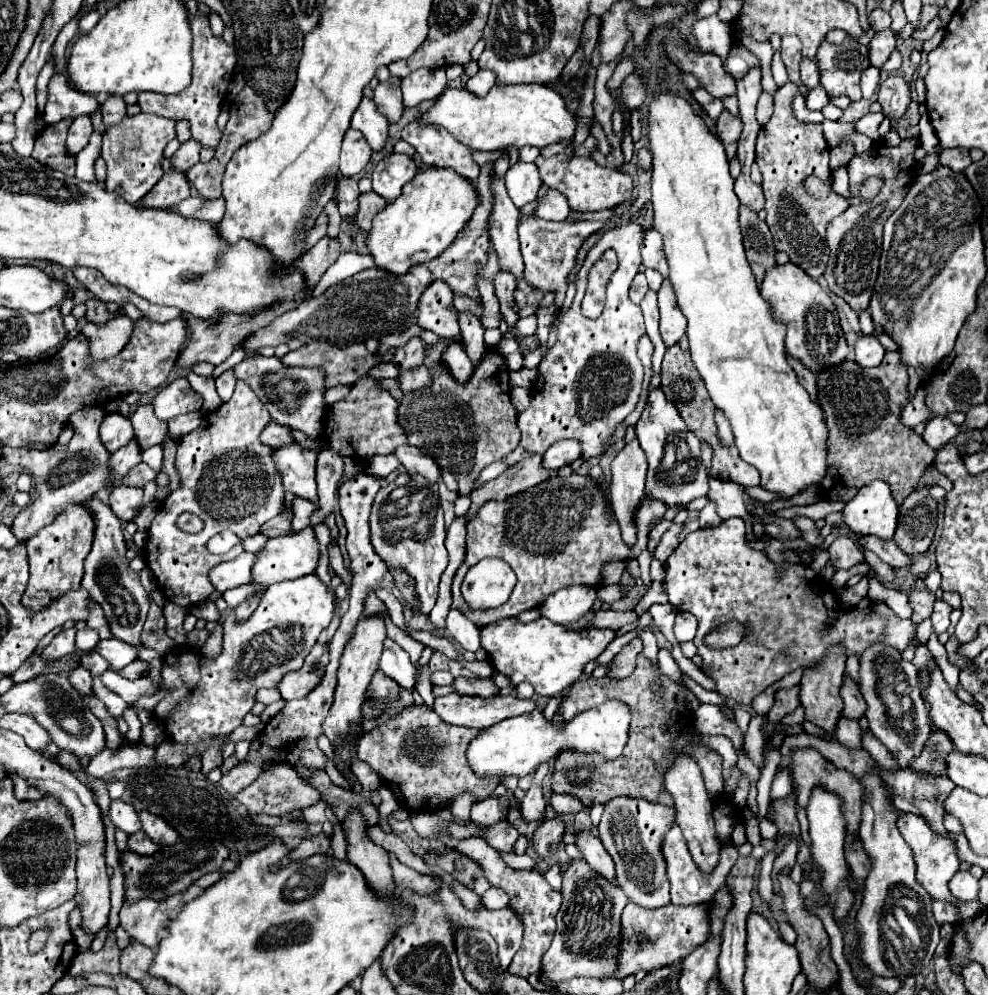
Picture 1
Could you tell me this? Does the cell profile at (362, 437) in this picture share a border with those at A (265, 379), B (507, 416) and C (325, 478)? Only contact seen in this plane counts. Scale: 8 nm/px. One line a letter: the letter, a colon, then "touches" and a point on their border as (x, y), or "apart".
A: touches (324, 424)
B: touches (400, 425)
C: touches (337, 451)

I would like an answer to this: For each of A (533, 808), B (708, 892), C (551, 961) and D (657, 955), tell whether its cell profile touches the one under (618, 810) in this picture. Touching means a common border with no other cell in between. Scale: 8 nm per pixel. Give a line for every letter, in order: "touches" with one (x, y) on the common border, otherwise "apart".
A: apart
B: touches (665, 863)
C: touches (623, 893)
D: touches (648, 909)

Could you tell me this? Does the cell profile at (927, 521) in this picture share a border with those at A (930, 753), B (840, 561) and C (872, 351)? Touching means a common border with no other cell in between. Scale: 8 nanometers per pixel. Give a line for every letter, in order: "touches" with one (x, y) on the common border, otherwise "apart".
A: apart
B: apart
C: apart

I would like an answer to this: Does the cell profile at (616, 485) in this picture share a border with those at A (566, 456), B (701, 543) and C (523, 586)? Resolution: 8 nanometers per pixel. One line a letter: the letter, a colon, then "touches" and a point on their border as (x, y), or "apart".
A: apart
B: apart
C: touches (618, 521)

